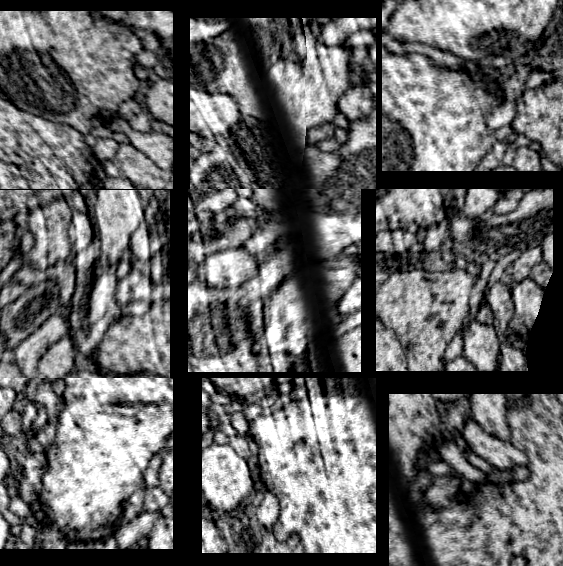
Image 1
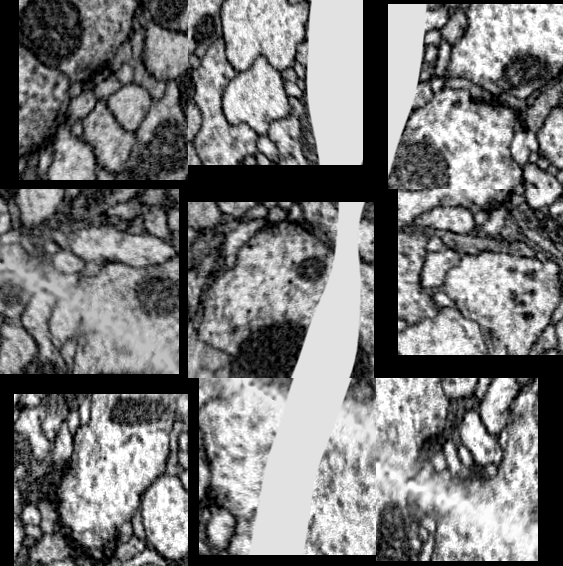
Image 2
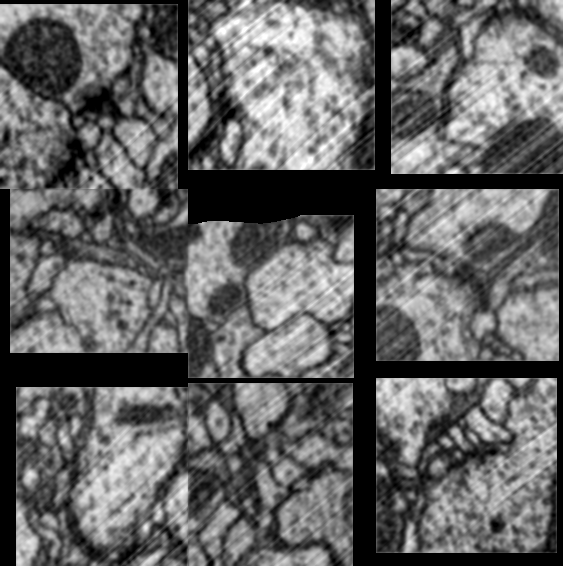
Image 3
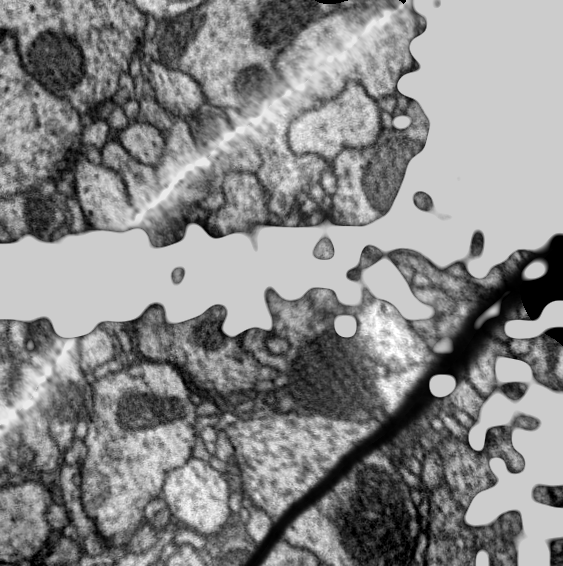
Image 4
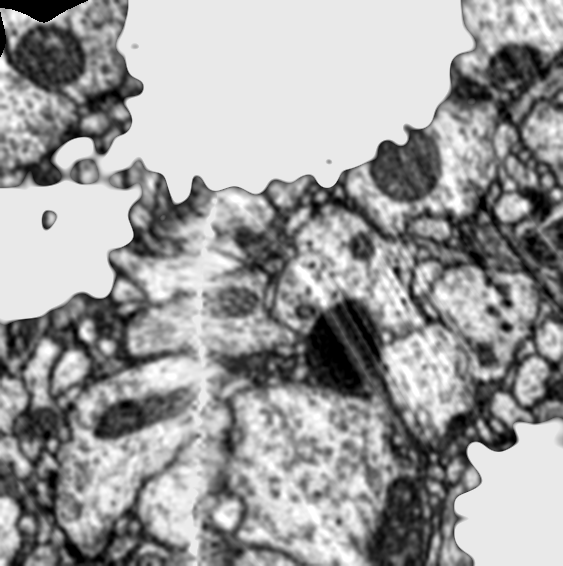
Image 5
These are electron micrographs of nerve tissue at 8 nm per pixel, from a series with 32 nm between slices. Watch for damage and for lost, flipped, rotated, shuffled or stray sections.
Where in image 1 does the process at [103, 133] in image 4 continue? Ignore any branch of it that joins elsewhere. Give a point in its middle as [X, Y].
[104, 151]

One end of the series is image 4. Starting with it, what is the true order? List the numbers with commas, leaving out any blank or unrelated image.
4, 5, 2, 3, 1

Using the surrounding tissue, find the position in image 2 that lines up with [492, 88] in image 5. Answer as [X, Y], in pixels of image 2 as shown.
[506, 95]

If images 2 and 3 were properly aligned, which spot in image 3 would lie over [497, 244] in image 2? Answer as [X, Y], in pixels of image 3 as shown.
[102, 250]

